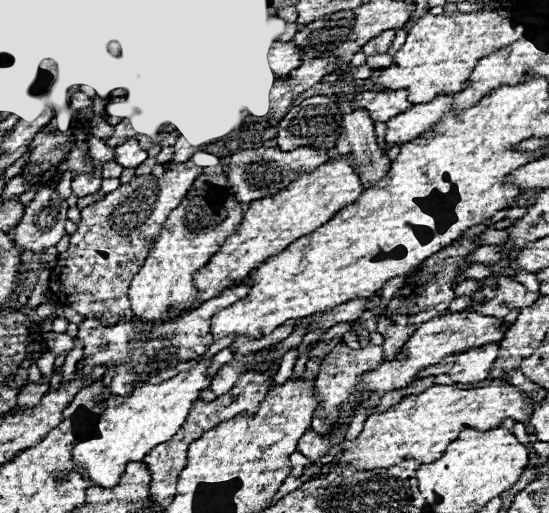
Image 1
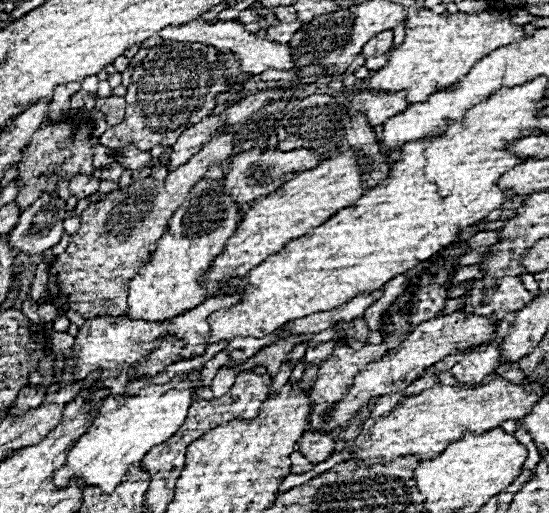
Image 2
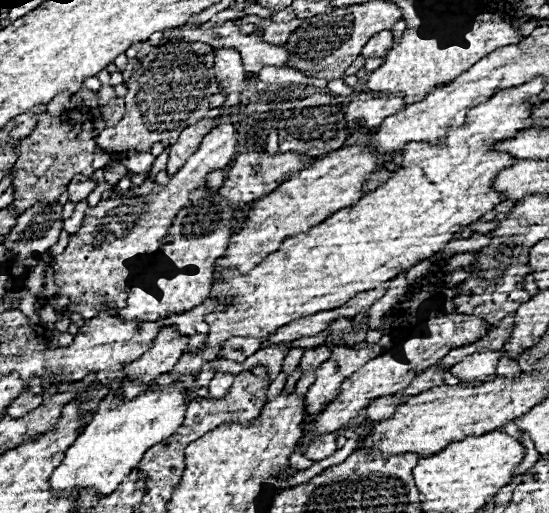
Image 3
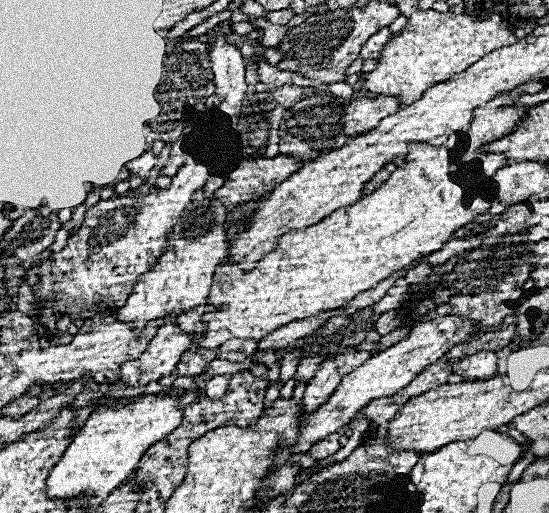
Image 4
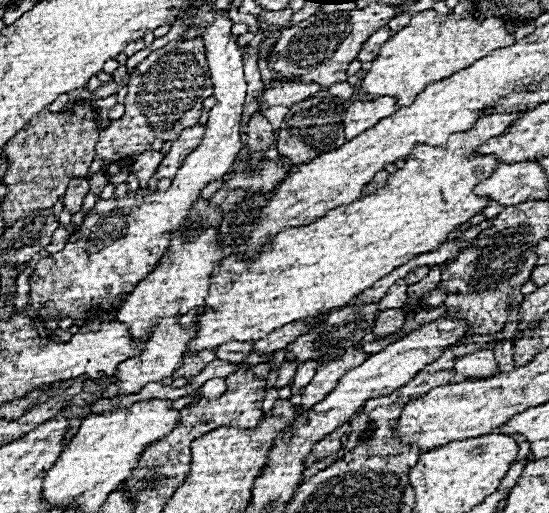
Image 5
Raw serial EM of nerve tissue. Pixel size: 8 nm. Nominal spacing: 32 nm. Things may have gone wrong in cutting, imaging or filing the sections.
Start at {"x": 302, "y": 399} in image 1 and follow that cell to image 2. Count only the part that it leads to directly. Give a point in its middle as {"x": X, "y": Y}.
{"x": 232, "y": 474}

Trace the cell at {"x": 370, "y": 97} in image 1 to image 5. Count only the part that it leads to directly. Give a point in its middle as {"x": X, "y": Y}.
{"x": 363, "y": 115}

